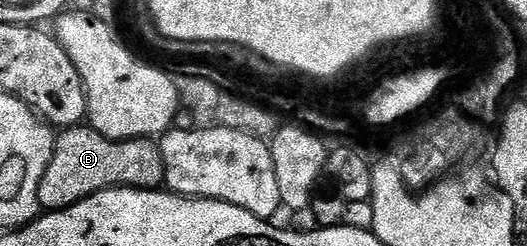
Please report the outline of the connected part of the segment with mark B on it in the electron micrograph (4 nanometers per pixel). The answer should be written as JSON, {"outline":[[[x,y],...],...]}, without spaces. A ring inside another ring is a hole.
{"outline":[[[80,124],[64,129],[56,137],[55,151],[49,160],[49,168],[39,185],[39,204],[44,211],[64,210],[90,194],[108,190],[114,186],[132,186],[138,190],[157,190],[164,185],[165,164],[161,160],[158,145],[150,138],[132,138],[129,142],[115,142],[101,136],[90,125]]]}

